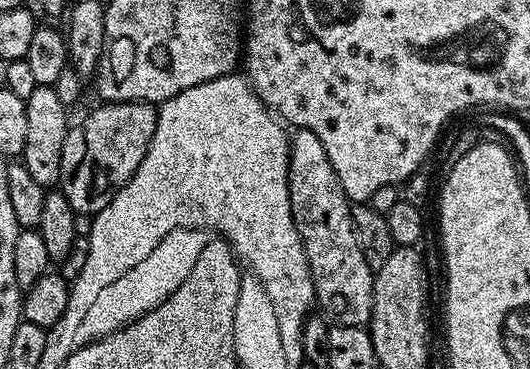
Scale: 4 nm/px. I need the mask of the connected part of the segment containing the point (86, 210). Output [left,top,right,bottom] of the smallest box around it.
[60,102,158,216]

